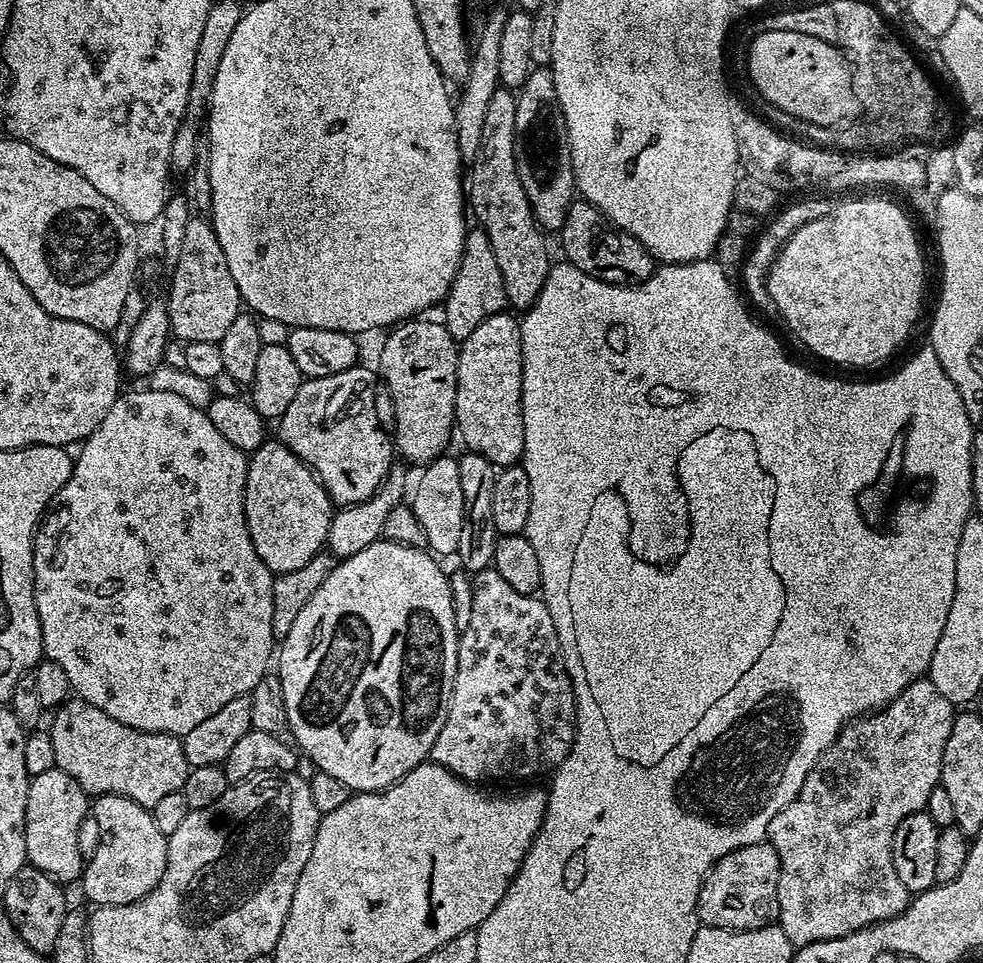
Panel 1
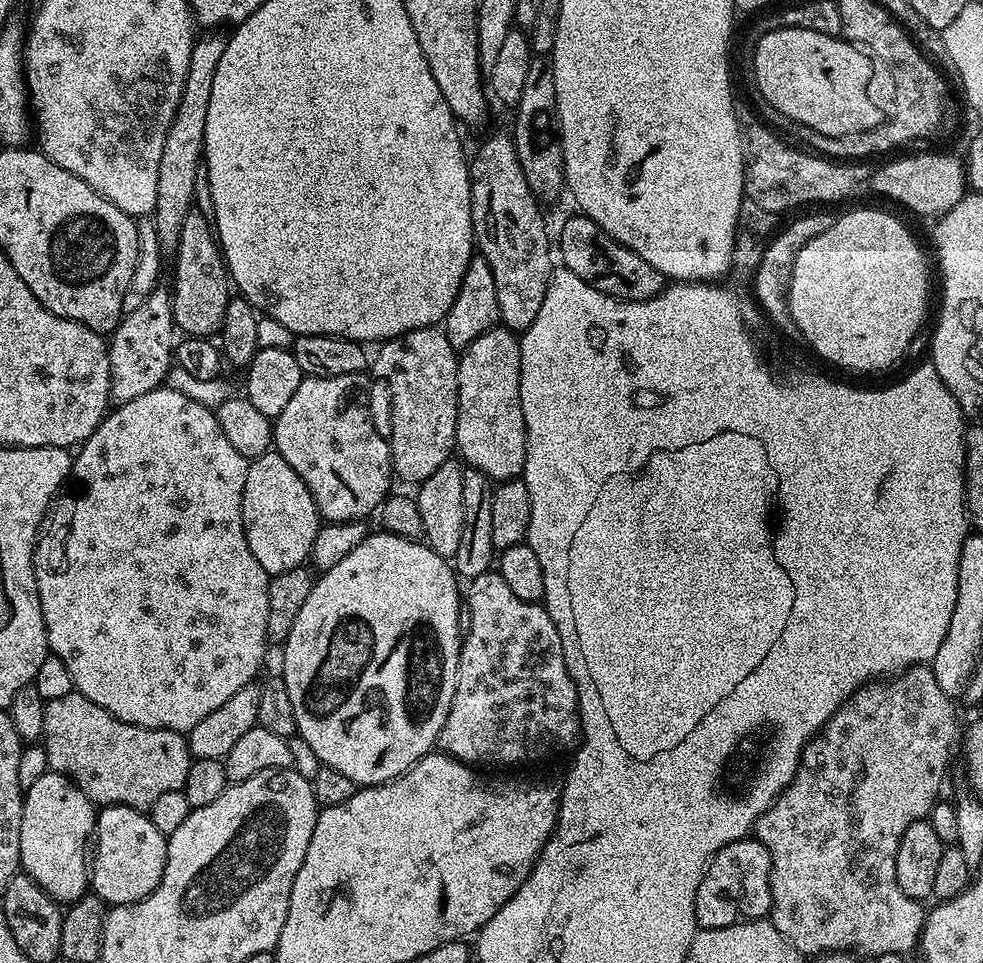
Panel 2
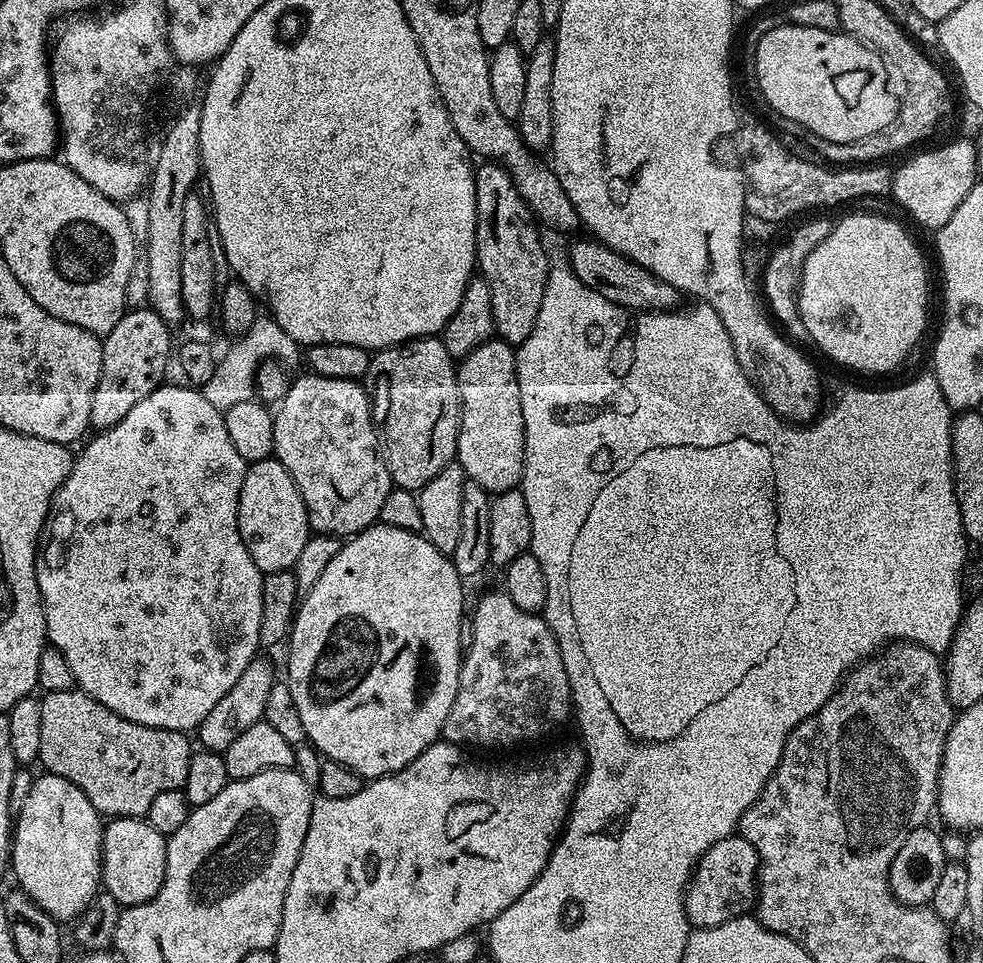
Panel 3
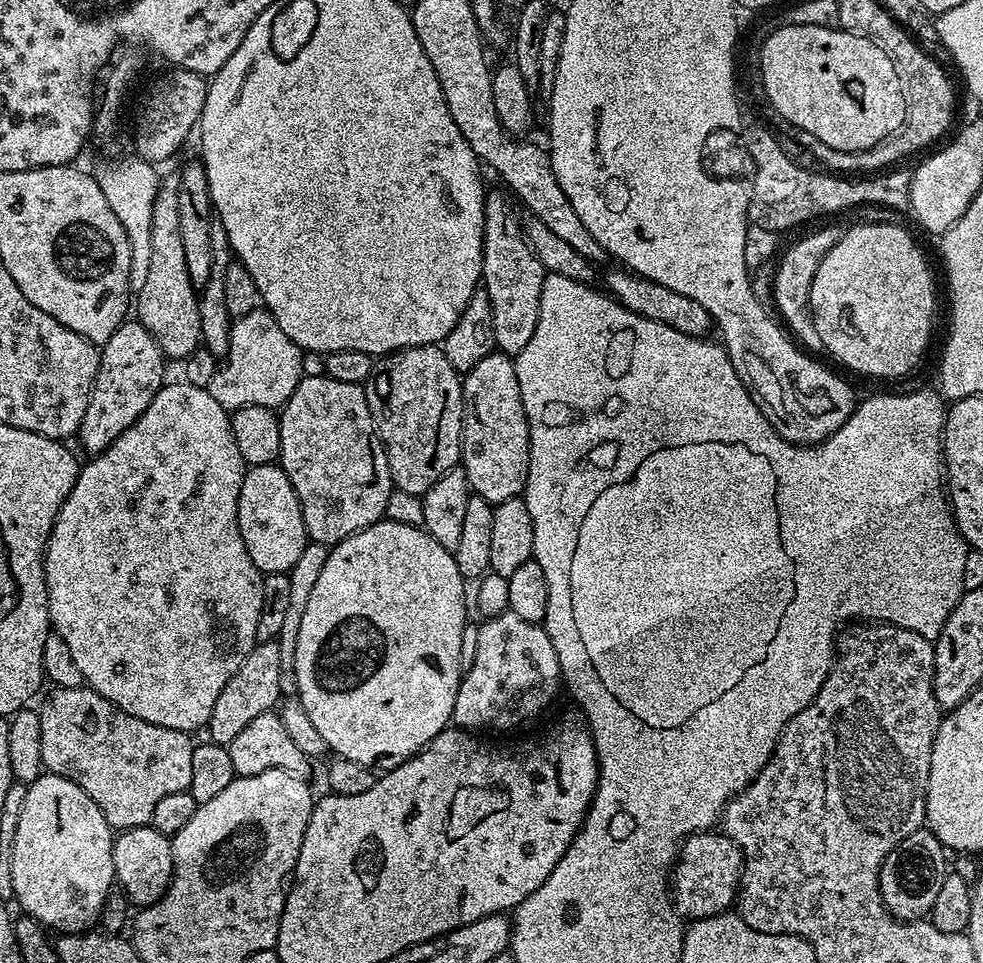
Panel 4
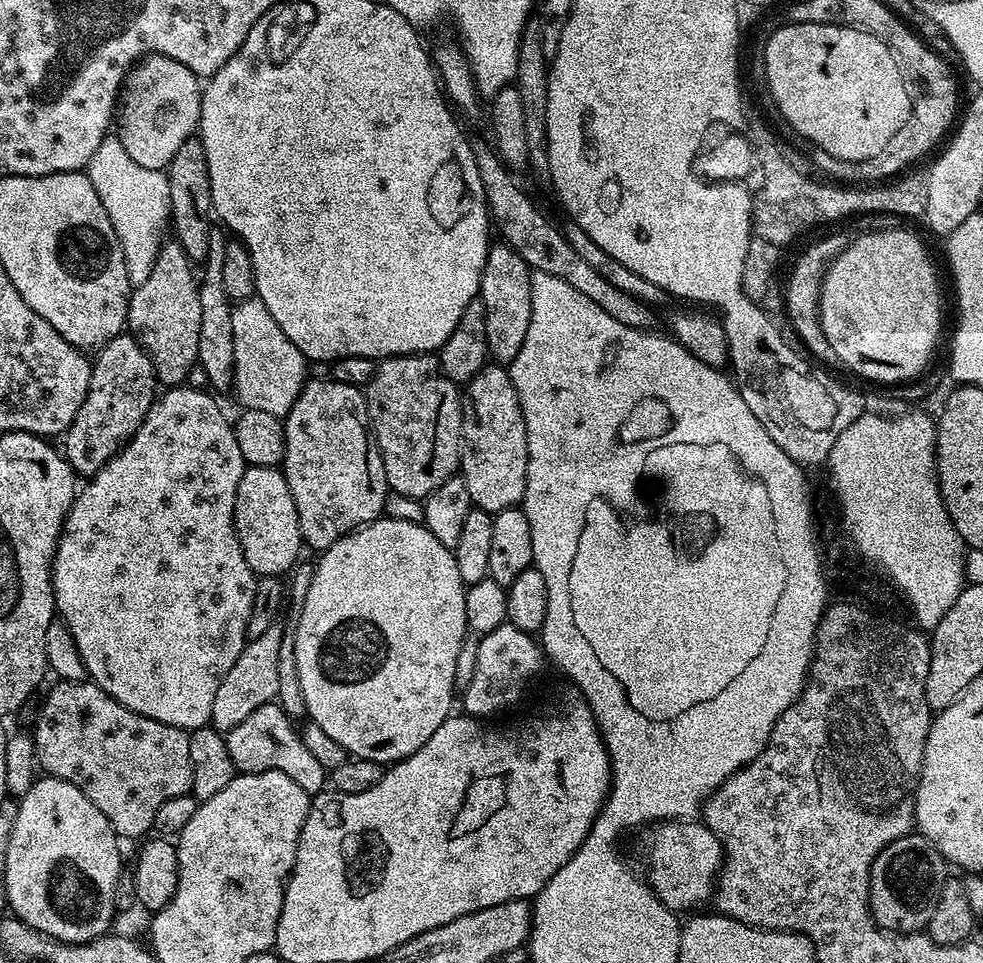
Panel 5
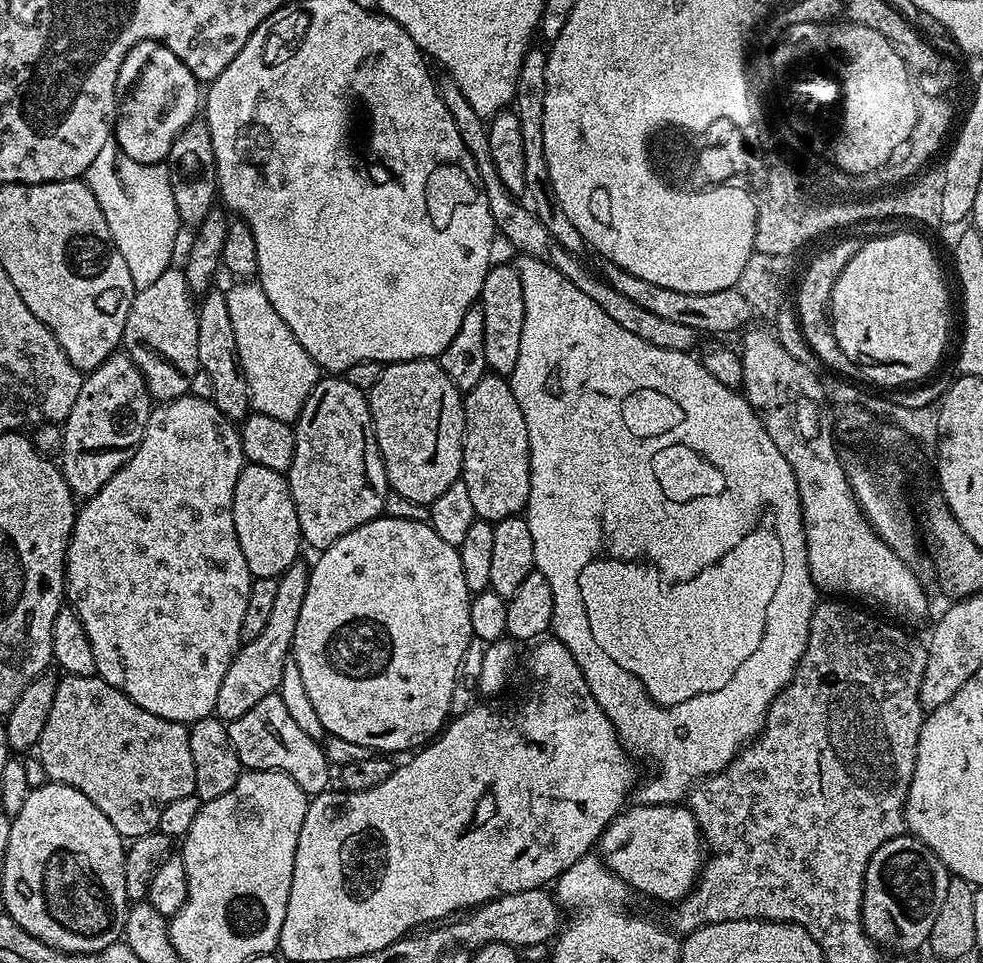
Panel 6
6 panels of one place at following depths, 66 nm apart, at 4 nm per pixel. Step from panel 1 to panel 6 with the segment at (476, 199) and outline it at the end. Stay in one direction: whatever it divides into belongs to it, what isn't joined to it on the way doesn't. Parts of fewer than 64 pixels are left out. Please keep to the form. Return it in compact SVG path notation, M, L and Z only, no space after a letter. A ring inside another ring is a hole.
M493 263L482 282L478 307L482 310L482 323L486 334L486 362L488 372L505 378L511 377L518 362L518 349L522 346L522 322L526 302L522 298L522 278L511 263Z

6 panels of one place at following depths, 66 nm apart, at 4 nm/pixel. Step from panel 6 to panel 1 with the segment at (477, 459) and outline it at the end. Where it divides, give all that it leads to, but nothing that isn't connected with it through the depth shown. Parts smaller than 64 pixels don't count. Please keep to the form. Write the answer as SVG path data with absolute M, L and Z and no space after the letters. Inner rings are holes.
M507 311L494 314L470 334L470 338L462 341L458 348L458 370L456 371L456 424L458 436L464 439L464 448L470 452L477 452L482 458L486 458L497 466L515 464L524 455L524 423L522 422L522 338L520 337L520 320L517 317L508 316Z

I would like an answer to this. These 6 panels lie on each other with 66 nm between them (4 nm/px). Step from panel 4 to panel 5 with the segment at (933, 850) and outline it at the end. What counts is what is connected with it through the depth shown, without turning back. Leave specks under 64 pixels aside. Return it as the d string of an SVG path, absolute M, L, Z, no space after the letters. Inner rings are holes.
M909 834L890 842L874 858L874 866L870 870L869 902L872 903L872 916L882 928L893 932L924 932L934 915L934 906L938 906L938 898L942 894L942 886L949 879L950 868L940 851L930 841L919 834Z

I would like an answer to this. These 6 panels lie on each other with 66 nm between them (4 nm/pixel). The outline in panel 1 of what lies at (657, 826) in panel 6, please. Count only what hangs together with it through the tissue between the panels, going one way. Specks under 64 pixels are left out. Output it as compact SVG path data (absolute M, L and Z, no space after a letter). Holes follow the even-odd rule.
M770 843L744 846L742 850L731 852L713 866L700 891L696 912L705 928L732 928L735 932L745 932L755 928L767 928L777 923L778 882L780 859L778 850Z

